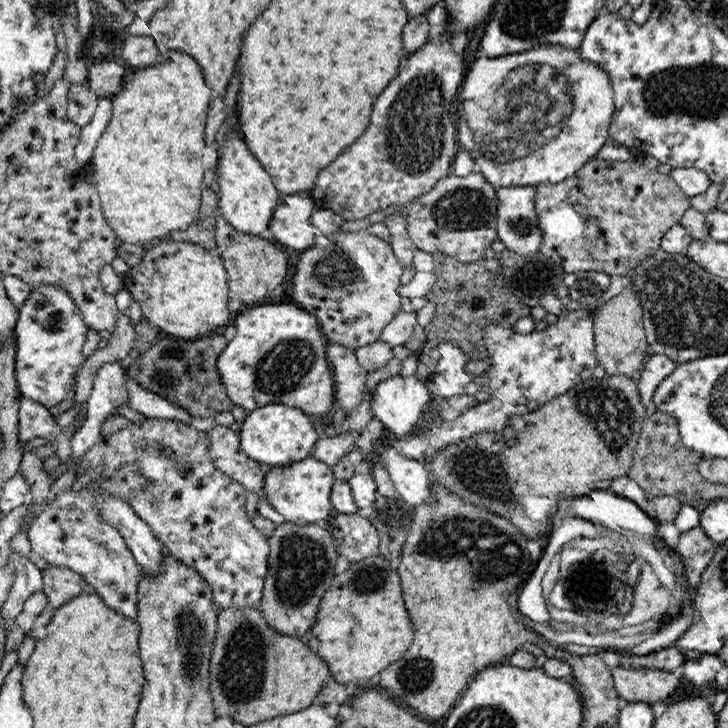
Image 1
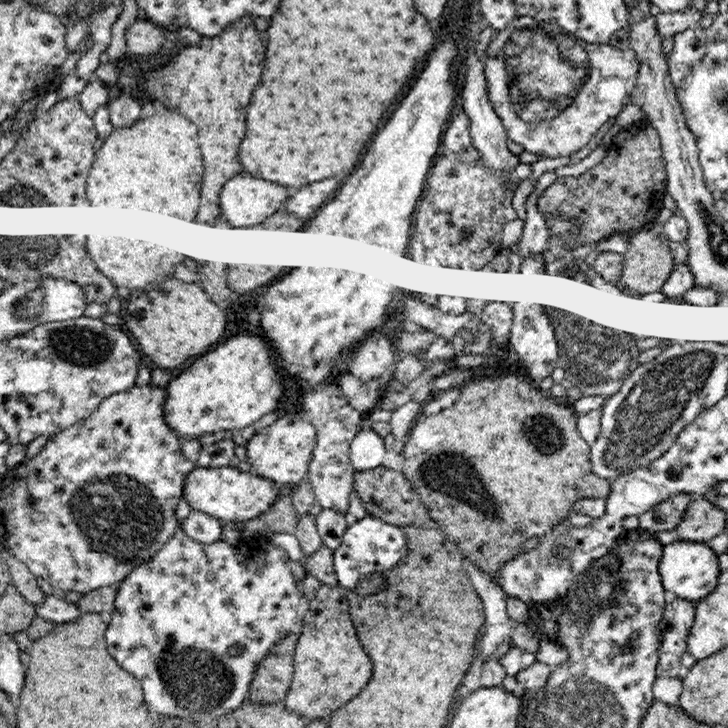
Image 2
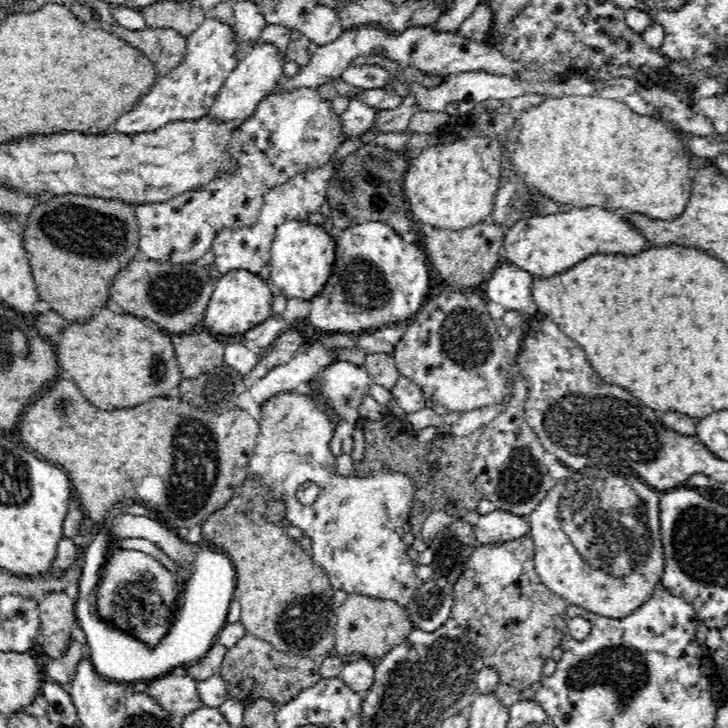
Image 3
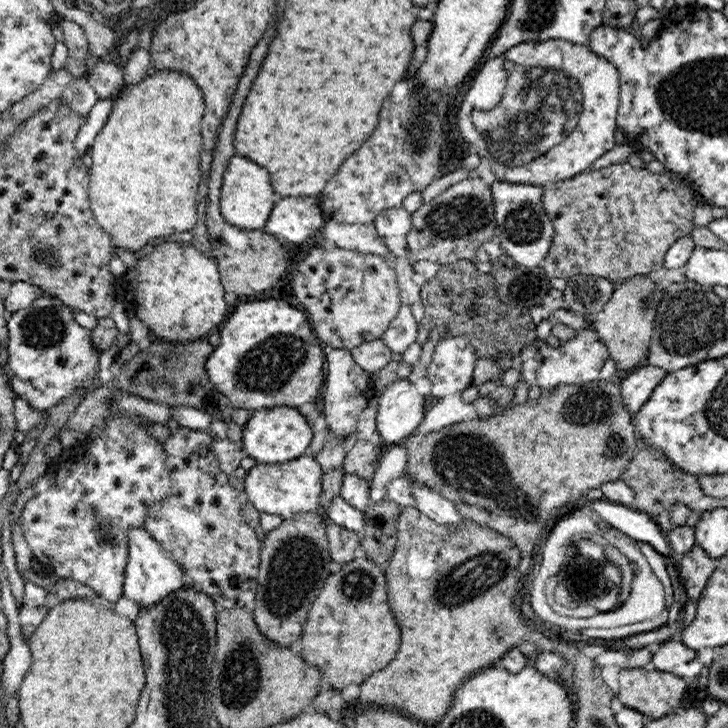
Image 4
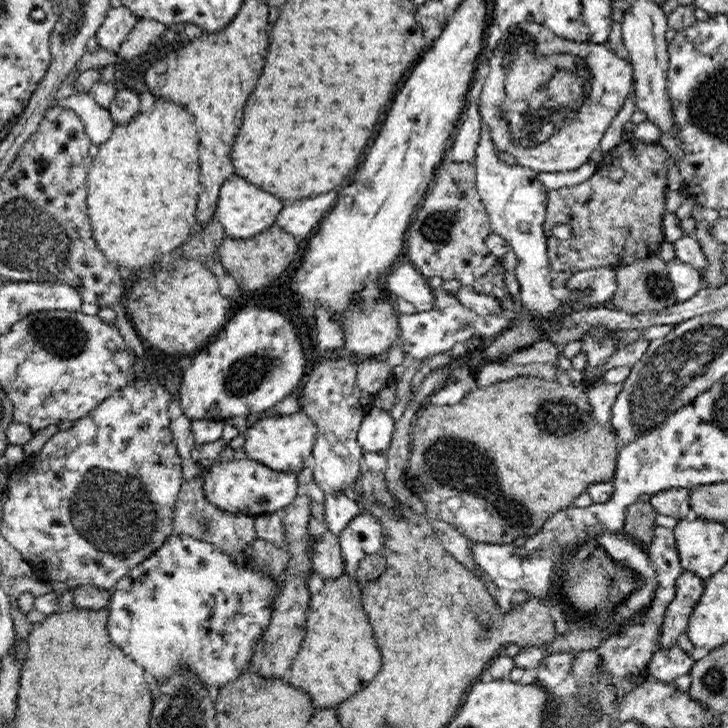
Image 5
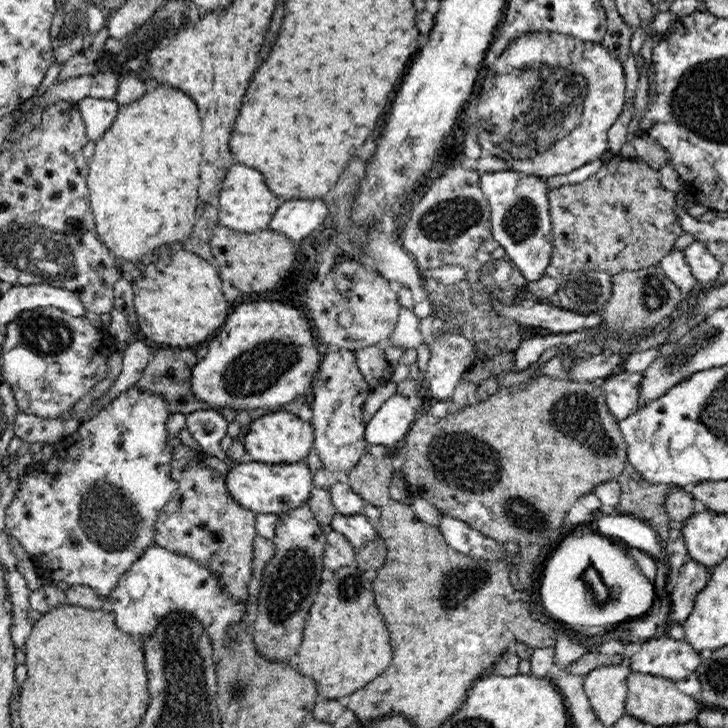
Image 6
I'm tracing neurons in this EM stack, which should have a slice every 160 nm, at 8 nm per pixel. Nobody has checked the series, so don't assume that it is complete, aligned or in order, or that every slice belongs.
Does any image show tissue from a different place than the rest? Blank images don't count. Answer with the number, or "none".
none

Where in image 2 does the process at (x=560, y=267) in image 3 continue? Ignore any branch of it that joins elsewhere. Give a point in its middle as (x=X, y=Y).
(x=246, y=201)

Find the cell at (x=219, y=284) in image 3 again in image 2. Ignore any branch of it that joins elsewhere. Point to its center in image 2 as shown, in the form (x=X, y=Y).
(x=226, y=493)

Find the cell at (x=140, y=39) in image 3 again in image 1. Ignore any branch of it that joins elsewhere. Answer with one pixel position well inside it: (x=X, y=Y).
(x=62, y=584)

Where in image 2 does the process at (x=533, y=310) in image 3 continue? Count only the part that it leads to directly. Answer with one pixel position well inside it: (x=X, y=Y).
(x=309, y=201)

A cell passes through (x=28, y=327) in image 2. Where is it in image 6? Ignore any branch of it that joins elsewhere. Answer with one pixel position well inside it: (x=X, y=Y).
(x=21, y=299)

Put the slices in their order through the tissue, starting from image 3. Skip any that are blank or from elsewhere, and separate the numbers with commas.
3, 1, 4, 6, 5, 2

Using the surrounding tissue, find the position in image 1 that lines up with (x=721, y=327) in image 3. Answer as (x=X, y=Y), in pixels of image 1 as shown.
(x=314, y=4)

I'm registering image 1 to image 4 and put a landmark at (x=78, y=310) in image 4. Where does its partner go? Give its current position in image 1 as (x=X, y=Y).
(x=82, y=314)

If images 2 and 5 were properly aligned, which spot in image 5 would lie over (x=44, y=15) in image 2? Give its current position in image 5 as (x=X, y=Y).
(x=42, y=27)

